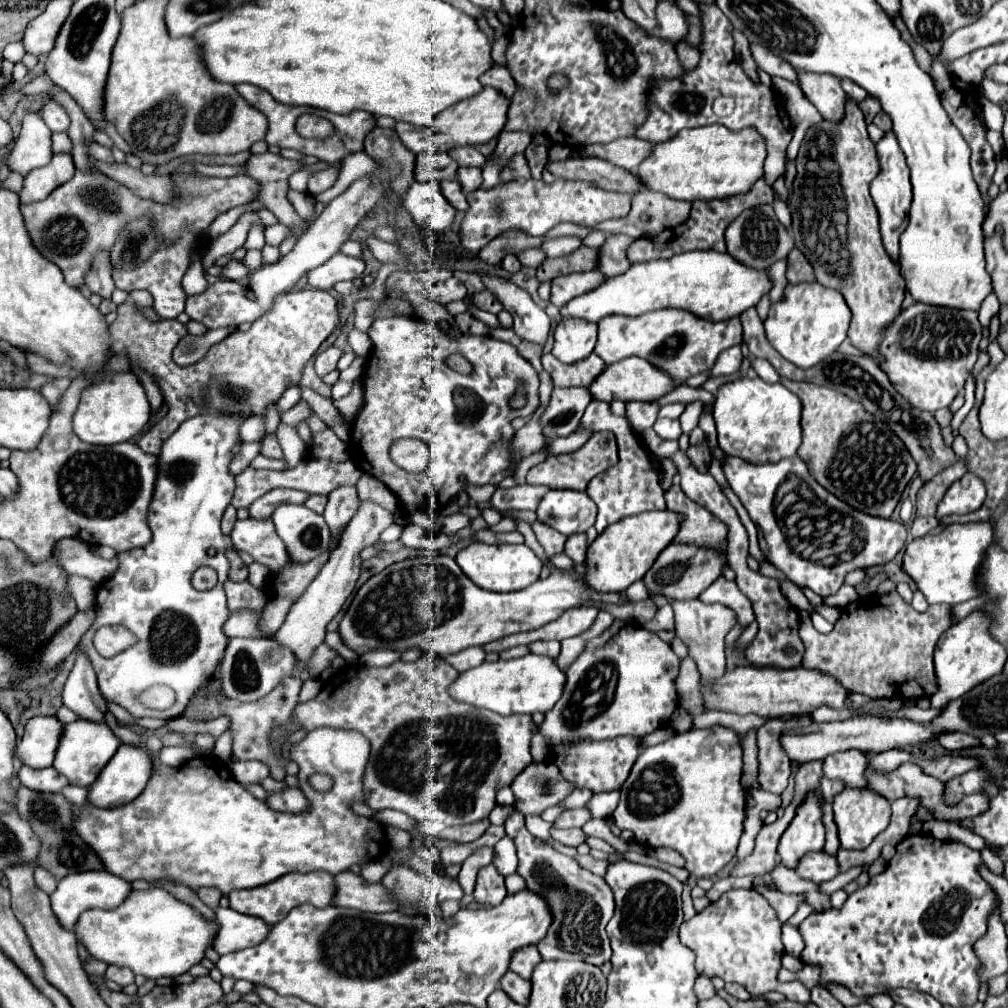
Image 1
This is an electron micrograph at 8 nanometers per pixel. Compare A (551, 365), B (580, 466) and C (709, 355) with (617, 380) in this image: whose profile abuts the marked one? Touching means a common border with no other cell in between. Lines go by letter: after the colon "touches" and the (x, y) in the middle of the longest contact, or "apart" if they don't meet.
A: touches (596, 376)
B: apart
C: touches (648, 363)

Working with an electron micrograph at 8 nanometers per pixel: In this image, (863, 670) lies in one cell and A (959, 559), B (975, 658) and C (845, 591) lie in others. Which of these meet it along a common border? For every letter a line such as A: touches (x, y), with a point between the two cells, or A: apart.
A: touches (942, 604)
B: touches (933, 658)
C: touches (851, 601)

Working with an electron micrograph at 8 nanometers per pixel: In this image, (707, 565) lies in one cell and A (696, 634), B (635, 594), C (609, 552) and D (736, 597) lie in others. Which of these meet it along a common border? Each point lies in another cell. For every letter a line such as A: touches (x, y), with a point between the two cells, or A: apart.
A: touches (684, 601)
B: touches (645, 587)
C: touches (655, 559)
D: touches (708, 586)

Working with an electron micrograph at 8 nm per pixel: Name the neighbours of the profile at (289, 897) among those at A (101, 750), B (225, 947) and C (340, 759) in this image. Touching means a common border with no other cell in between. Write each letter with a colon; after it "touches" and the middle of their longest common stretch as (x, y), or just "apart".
A: apart
B: touches (251, 915)
C: touches (279, 877)

